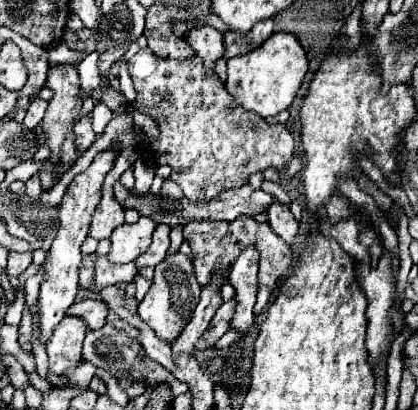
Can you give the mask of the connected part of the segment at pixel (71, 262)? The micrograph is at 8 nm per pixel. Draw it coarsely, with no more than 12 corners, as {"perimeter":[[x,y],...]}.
{"perimeter":[[119,145],[73,179],[43,263],[39,343],[75,301],[79,247]]}

